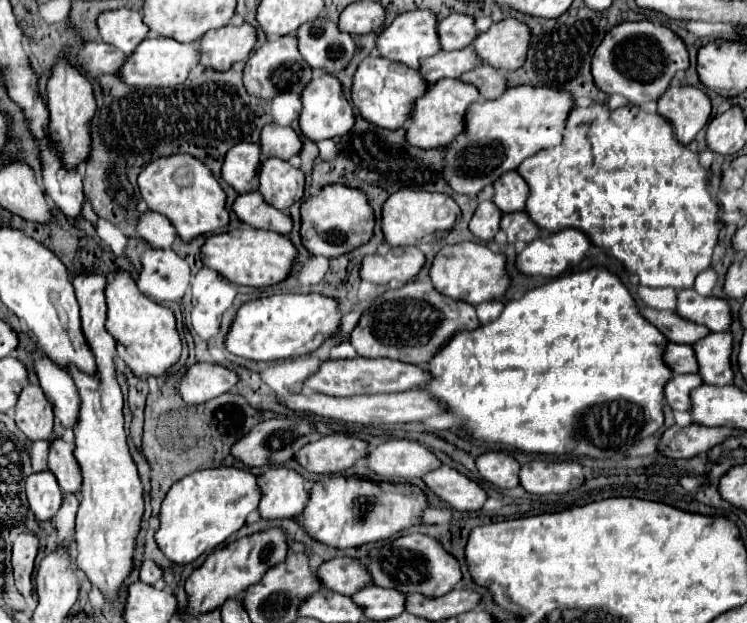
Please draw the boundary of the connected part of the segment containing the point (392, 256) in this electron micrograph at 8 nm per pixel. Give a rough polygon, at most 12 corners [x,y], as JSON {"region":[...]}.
{"region":[[416,246],[362,258],[360,280],[410,282],[424,266]]}

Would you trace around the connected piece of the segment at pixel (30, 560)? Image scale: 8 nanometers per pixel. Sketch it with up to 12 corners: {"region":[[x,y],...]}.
{"region":[[18,534],[12,550],[16,588],[32,596],[32,570],[38,538]]}

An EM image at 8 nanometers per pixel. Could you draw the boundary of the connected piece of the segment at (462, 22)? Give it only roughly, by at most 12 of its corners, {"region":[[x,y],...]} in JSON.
{"region":[[474,18],[440,20],[442,50],[466,48],[478,36]]}

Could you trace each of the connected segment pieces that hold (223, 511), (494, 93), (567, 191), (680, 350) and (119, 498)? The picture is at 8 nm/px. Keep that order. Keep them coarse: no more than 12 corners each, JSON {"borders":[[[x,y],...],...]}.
{"borders":[[[232,466],[178,480],[158,548],[194,562],[258,508],[256,476]],[[488,64],[462,74],[458,80],[474,84],[494,100],[504,94],[504,74]],[[638,106],[574,108],[526,214],[648,288],[710,268],[698,154]],[[666,344],[664,364],[674,374],[698,372],[694,350]],[[78,274],[96,374],[80,394],[76,564],[110,600],[144,512],[128,452],[106,278]]]}

